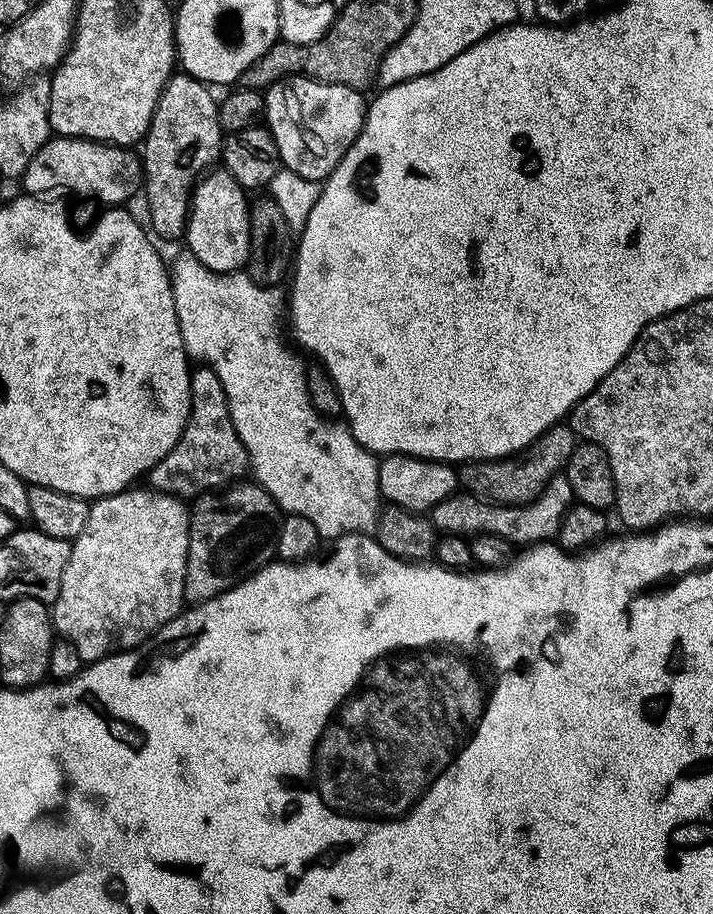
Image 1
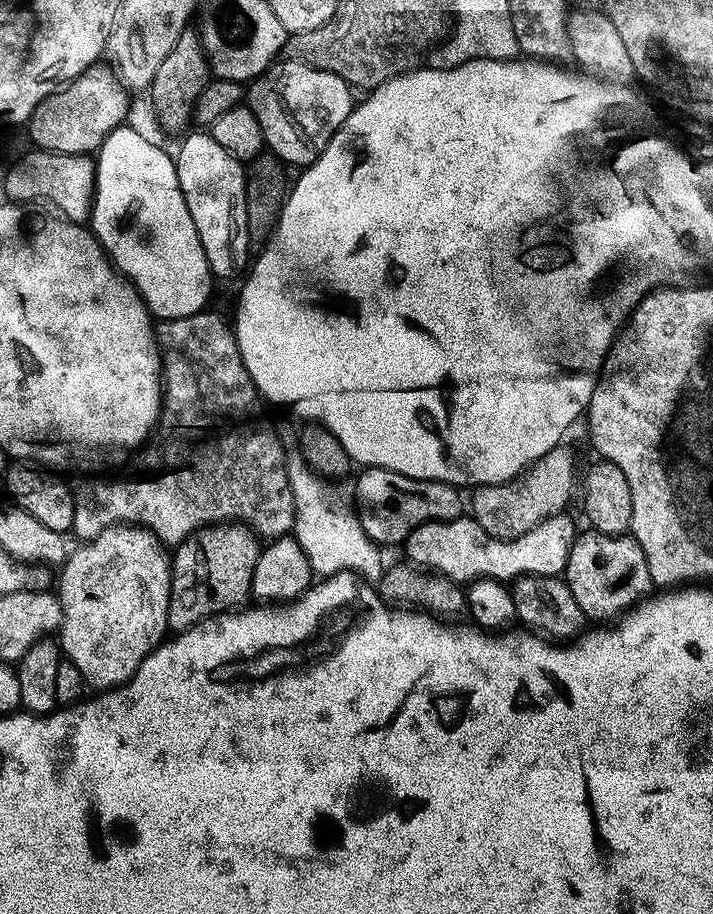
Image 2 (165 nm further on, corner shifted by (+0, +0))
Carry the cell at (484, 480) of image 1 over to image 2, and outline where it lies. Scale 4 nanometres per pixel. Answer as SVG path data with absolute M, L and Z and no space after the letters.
M564 442L555 444L542 458L506 482L471 489L470 515L488 536L513 540L526 534L526 530L534 530L538 522L546 522L546 518L559 516L567 509L564 507L572 500L572 486L578 482L578 468L576 472L576 456L566 445Z

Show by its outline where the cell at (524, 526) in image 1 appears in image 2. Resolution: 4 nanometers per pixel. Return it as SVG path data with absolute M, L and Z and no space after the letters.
M568 514L551 516L546 522L538 522L534 530L526 530L513 540L499 540L488 536L482 526L473 520L471 515L459 516L456 520L431 520L422 526L418 526L407 536L402 545L407 563L429 572L435 572L437 576L445 576L447 580L455 580L457 584L464 586L469 582L488 577L503 582L513 582L521 576L560 576L563 573L566 562L570 558L572 544L576 541L578 527Z

